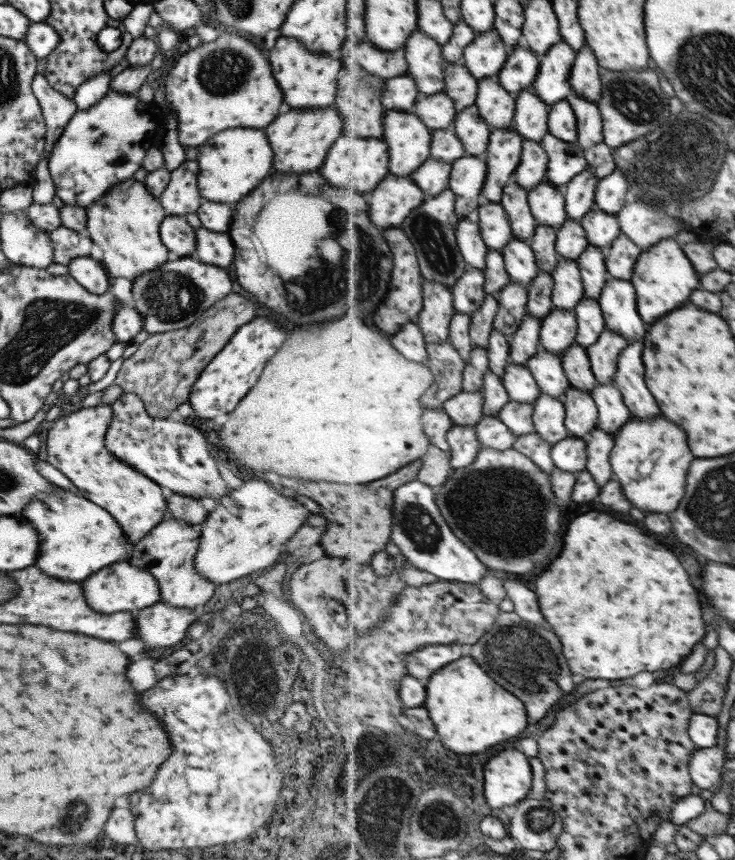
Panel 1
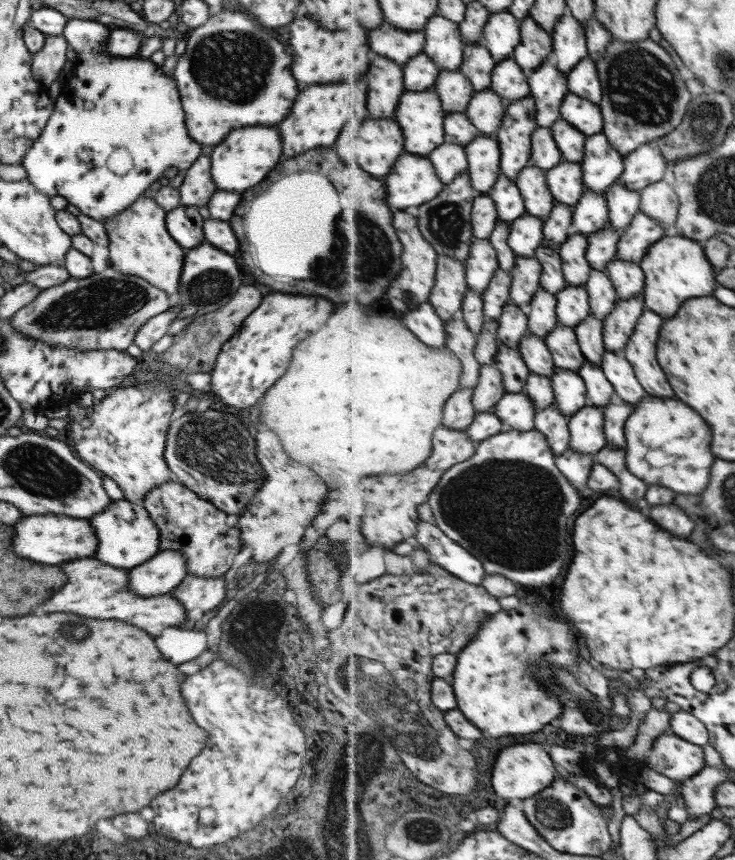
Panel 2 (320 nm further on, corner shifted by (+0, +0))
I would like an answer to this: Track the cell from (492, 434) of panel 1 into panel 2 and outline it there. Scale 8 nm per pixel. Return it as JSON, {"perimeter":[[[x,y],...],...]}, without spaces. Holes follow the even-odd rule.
{"perimeter":[[[507,392],[496,404],[494,410],[503,419],[507,429],[519,431],[535,429],[538,411],[534,400],[525,392]]]}

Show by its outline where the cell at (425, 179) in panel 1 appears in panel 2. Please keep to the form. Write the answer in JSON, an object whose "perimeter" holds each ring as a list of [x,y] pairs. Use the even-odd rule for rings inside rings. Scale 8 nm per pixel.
{"perimeter":[[[445,142],[429,153],[428,157],[434,162],[439,178],[445,184],[451,184],[470,167],[466,146],[462,144]]]}

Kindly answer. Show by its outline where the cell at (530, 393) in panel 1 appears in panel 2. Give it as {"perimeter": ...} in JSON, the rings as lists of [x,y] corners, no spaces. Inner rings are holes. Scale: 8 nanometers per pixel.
{"perimeter":[[[529,331],[520,342],[520,351],[533,373],[550,377],[555,374],[557,366],[546,339]]]}

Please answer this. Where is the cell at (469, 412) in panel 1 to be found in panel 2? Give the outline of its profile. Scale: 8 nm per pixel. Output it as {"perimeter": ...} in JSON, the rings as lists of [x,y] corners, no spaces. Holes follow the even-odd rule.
{"perimeter":[[[496,364],[483,365],[478,385],[474,388],[473,404],[478,413],[493,410],[508,392],[503,373]]]}

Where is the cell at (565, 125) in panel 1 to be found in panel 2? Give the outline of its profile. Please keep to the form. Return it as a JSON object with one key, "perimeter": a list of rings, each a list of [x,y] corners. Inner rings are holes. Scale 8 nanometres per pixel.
{"perimeter":[[[573,93],[565,97],[561,114],[561,117],[571,122],[575,128],[589,137],[603,132],[605,128],[605,117],[600,105]]]}

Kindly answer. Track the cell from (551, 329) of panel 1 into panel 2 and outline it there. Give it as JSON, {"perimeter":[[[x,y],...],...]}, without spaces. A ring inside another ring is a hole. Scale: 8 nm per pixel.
{"perimeter":[[[568,285],[557,294],[560,324],[576,327],[592,314],[586,285]]]}

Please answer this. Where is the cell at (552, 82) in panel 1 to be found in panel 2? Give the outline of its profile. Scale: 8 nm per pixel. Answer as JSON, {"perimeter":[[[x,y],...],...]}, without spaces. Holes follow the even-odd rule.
{"perimeter":[[[567,12],[552,32],[553,60],[559,70],[570,73],[585,57],[589,57],[586,28],[571,12]]]}

